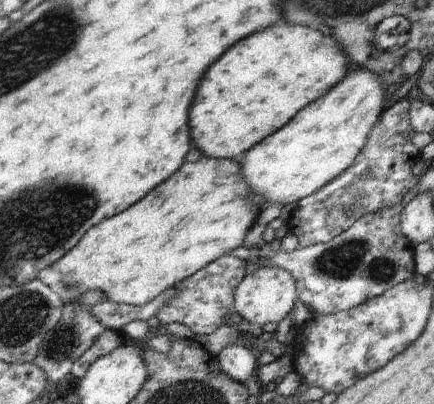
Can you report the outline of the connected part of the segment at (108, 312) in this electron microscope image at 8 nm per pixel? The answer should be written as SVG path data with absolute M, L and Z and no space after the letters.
M173 286L145 305L120 304L106 299L104 302L95 304L91 309L109 330L117 331L122 330L127 323L131 323L135 319L149 321L151 317L156 317L169 301L172 303L177 293L178 289Z

